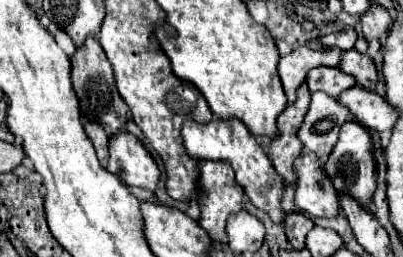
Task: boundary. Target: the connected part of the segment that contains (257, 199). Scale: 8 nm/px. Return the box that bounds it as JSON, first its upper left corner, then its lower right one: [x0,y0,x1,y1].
[183,117,285,223]

